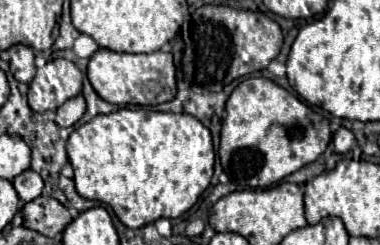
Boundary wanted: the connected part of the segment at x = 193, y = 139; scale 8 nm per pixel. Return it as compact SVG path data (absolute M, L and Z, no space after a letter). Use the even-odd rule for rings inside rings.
M121 108L111 114L97 114L69 136L69 160L75 170L75 186L83 198L99 200L113 208L127 228L141 228L159 218L179 218L195 206L211 182L215 148L211 132L191 114L153 112L145 108Z

